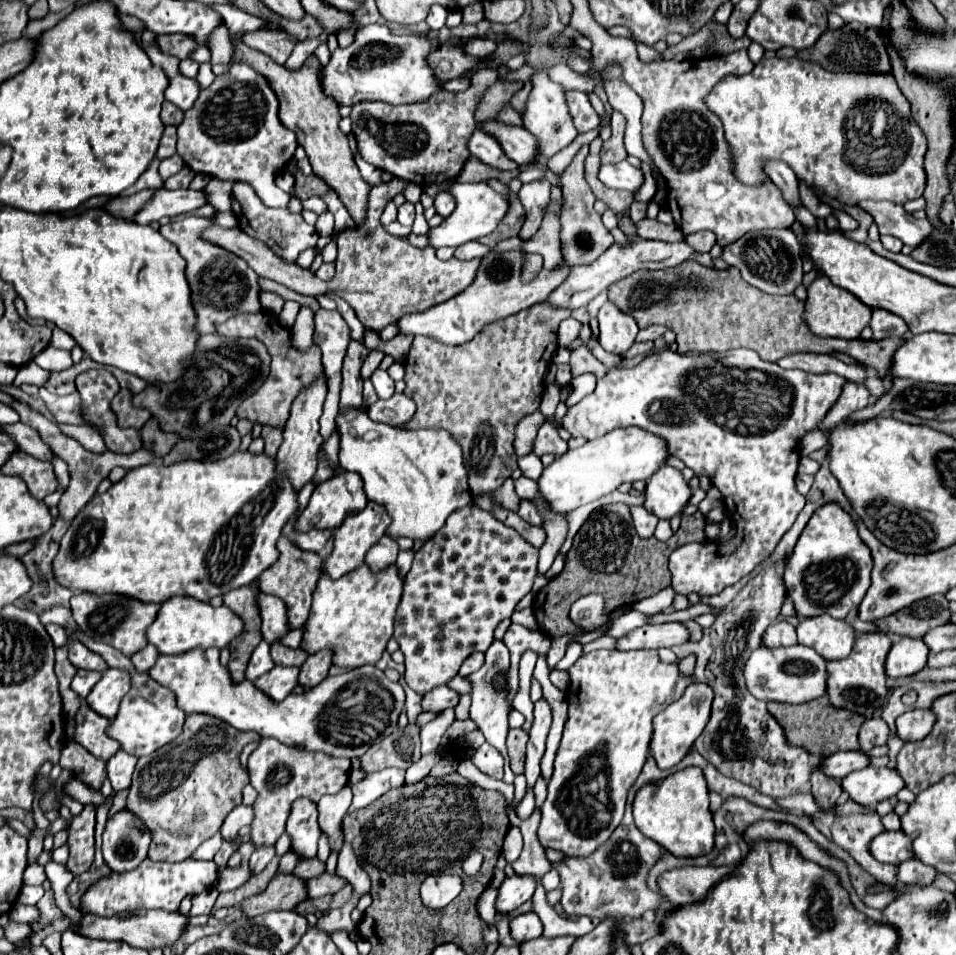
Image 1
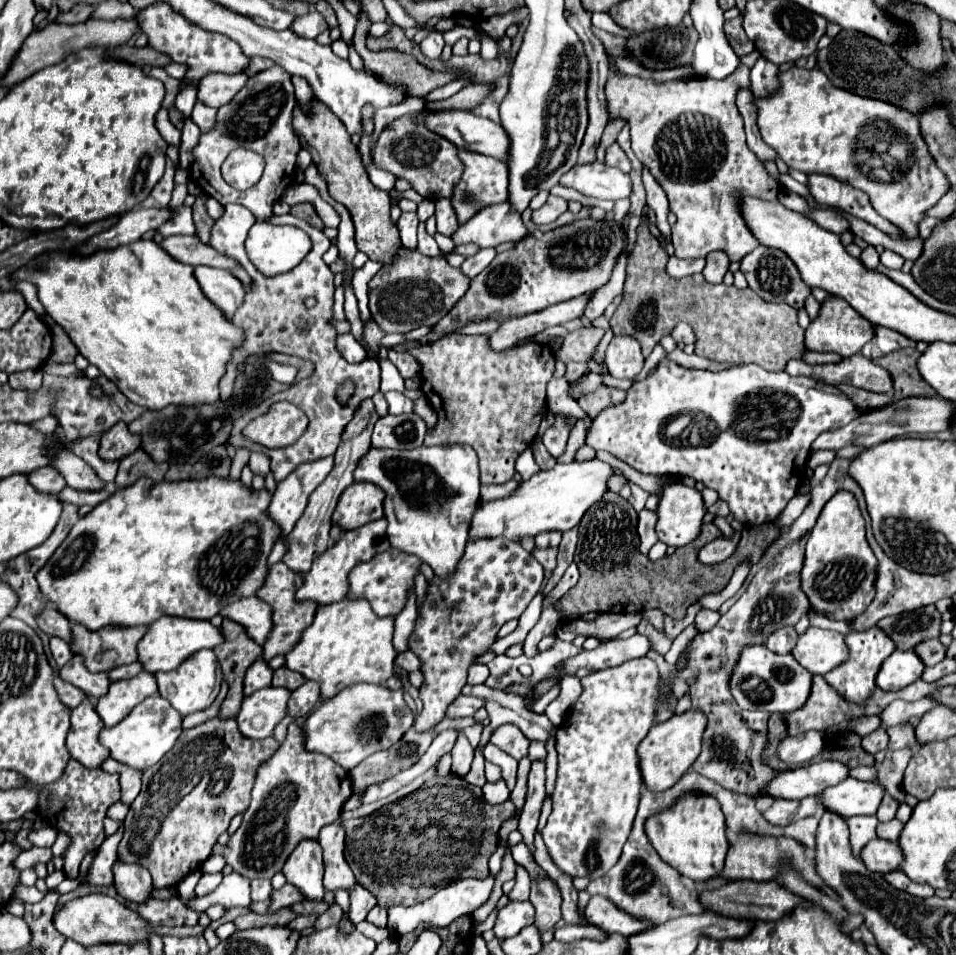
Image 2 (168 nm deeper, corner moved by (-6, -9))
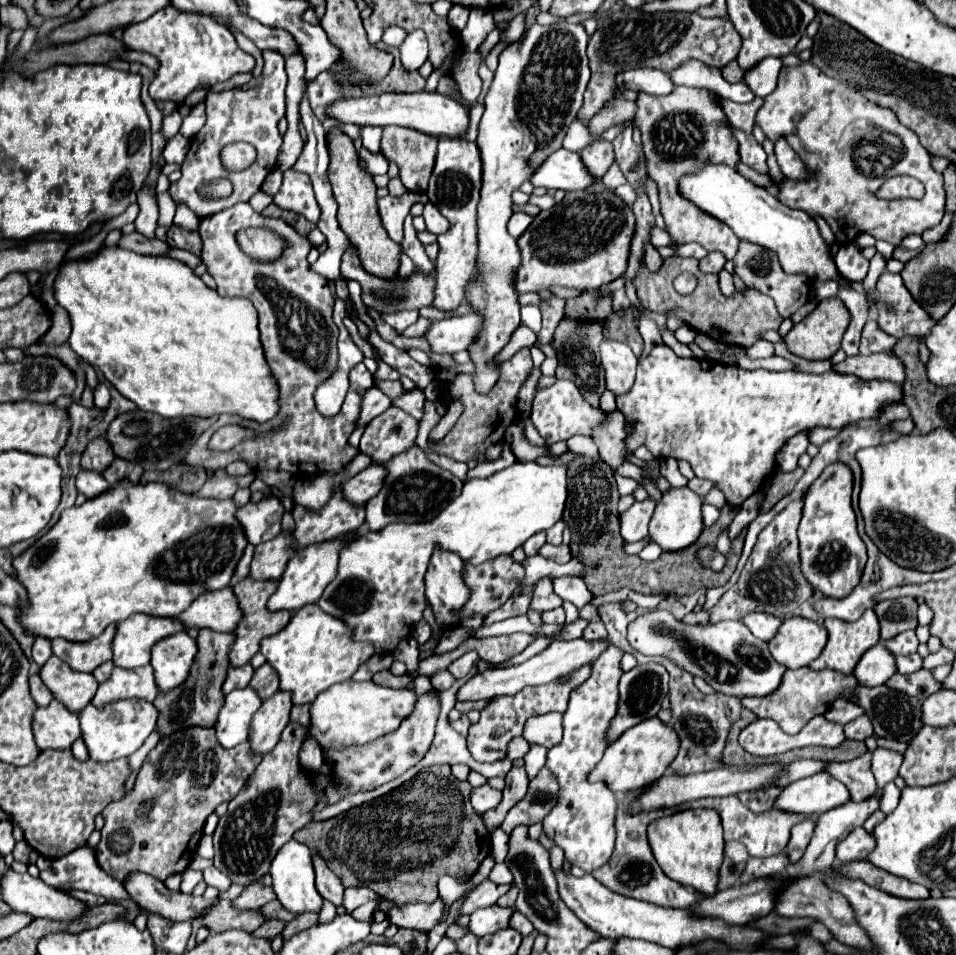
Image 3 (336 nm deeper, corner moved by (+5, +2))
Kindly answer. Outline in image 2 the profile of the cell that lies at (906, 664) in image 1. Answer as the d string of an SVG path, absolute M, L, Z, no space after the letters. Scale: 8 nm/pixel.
M895 651L885 659L877 673L877 687L883 691L899 691L921 677L925 665L917 659L915 651Z

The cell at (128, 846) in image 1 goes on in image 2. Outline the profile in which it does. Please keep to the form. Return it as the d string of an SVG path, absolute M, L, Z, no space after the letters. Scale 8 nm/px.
M121 861L113 867L115 873L115 889L117 893L135 903L145 903L153 895L153 881L151 875L137 865L123 865Z

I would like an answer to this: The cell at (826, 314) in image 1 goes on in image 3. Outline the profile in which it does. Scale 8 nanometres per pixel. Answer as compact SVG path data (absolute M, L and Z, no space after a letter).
M834 296L834 298L828 298L828 300L822 300L802 322L794 324L794 328L786 334L786 344L788 344L788 350L792 350L794 354L802 356L802 358L808 358L808 360L820 360L820 358L830 358L842 344L842 336L846 332L850 324L850 312L848 308L844 306L844 302Z

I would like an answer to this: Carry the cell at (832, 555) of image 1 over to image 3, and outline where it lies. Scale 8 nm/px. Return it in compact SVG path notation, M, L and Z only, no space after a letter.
M830 464L804 496L804 514L798 526L800 568L812 588L828 598L848 596L862 578L866 564L866 544L856 530L852 510L852 472L846 464Z

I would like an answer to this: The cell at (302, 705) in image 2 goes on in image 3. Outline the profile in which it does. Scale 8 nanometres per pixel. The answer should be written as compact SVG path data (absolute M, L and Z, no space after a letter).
M278 690L270 700L264 700L250 726L250 742L254 752L266 754L276 746L280 732L288 724L292 706L294 704L290 704L290 692L282 690Z

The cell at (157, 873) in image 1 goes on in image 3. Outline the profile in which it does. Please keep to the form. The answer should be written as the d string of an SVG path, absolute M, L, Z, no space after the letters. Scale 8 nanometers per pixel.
M186 868L186 872L182 872L182 886L180 886L180 890L182 890L184 894L190 894L200 880L202 880L202 872L200 872L200 870Z

